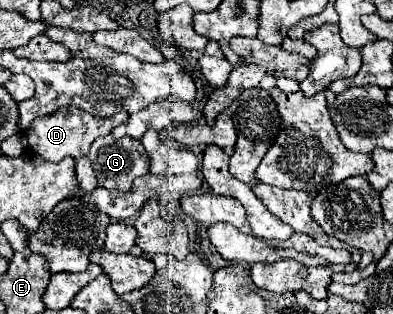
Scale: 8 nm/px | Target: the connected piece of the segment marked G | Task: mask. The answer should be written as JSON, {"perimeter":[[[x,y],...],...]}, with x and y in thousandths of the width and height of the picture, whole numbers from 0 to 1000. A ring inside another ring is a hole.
{"perimeter":[[[285,430],[249,436],[224,487],[249,589],[270,602],[331,608],[336,576],[377,551],[382,506],[341,436],[290,443]]]}

